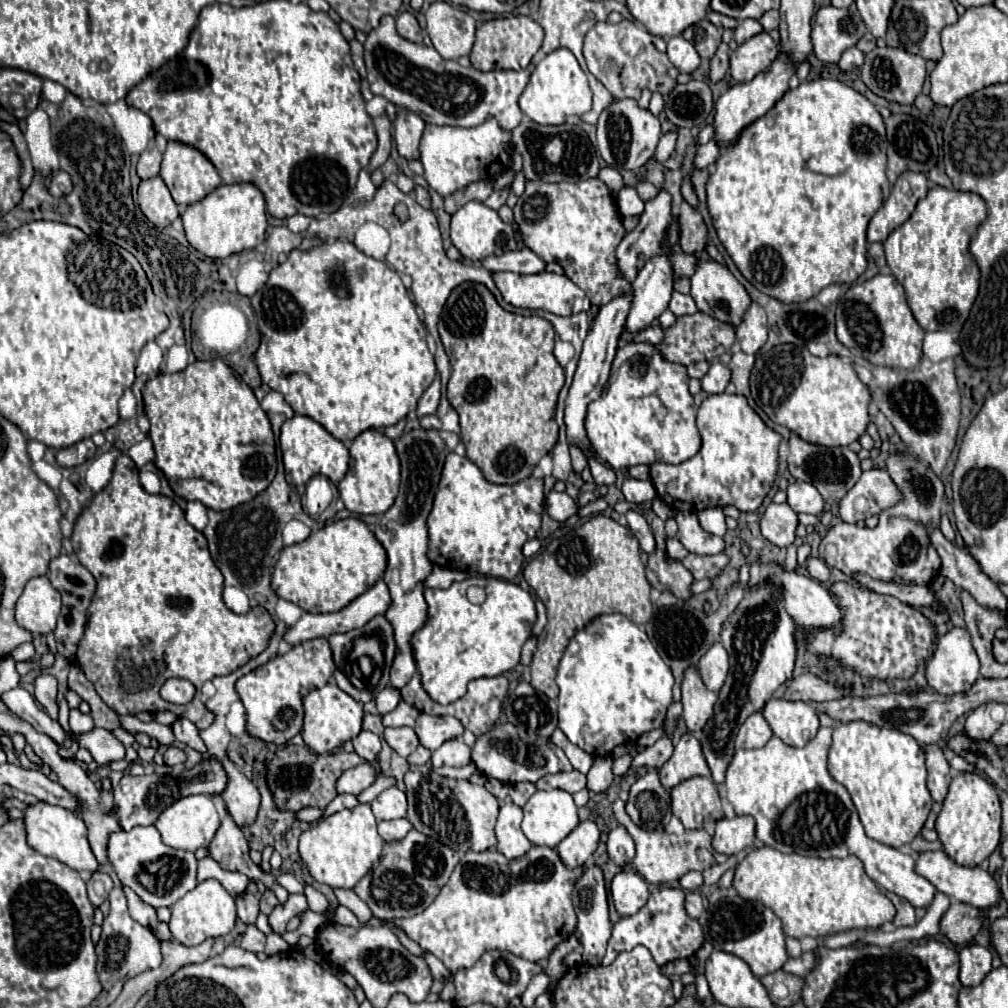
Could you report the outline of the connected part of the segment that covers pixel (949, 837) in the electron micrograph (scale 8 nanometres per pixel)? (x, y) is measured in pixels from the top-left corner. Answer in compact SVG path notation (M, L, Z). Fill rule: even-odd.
M958 772L952 782L948 796L936 820L936 832L944 844L944 852L962 866L978 866L986 860L1000 844L1002 808L996 788L976 772Z

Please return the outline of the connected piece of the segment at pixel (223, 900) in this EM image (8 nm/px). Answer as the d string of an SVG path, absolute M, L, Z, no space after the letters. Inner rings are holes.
M206 880L198 884L192 892L180 898L170 910L172 910L172 918L168 926L172 932L172 940L184 946L198 946L206 938L224 938L232 932L236 924L236 902L226 892L226 888L222 888L218 880Z

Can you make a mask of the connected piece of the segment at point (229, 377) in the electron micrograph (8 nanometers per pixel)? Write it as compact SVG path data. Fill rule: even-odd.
M220 358L196 360L176 374L158 374L142 390L144 410L150 420L148 436L154 442L154 464L166 476L176 496L202 502L216 512L234 508L264 492L276 474L276 444L266 412L260 408L248 384L236 378L232 368Z

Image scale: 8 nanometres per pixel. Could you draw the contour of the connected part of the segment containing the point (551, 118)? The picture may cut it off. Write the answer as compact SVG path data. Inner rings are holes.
M568 48L546 54L532 70L528 86L520 96L520 110L538 124L564 124L570 116L582 116L592 108L592 90L576 56Z

